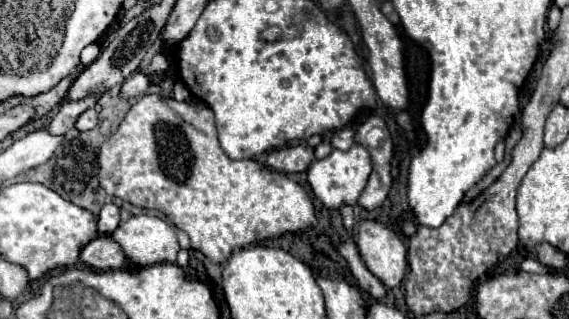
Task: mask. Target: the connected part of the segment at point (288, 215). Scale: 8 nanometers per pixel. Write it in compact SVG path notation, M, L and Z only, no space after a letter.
M160 95L142 97L126 113L116 133L102 145L98 165L98 179L108 195L136 207L162 211L178 229L188 233L192 247L214 263L224 263L238 247L288 231L298 233L316 223L314 205L296 181L252 159L230 159L222 147L218 147L214 113L200 101L178 103L176 99L162 99Z

